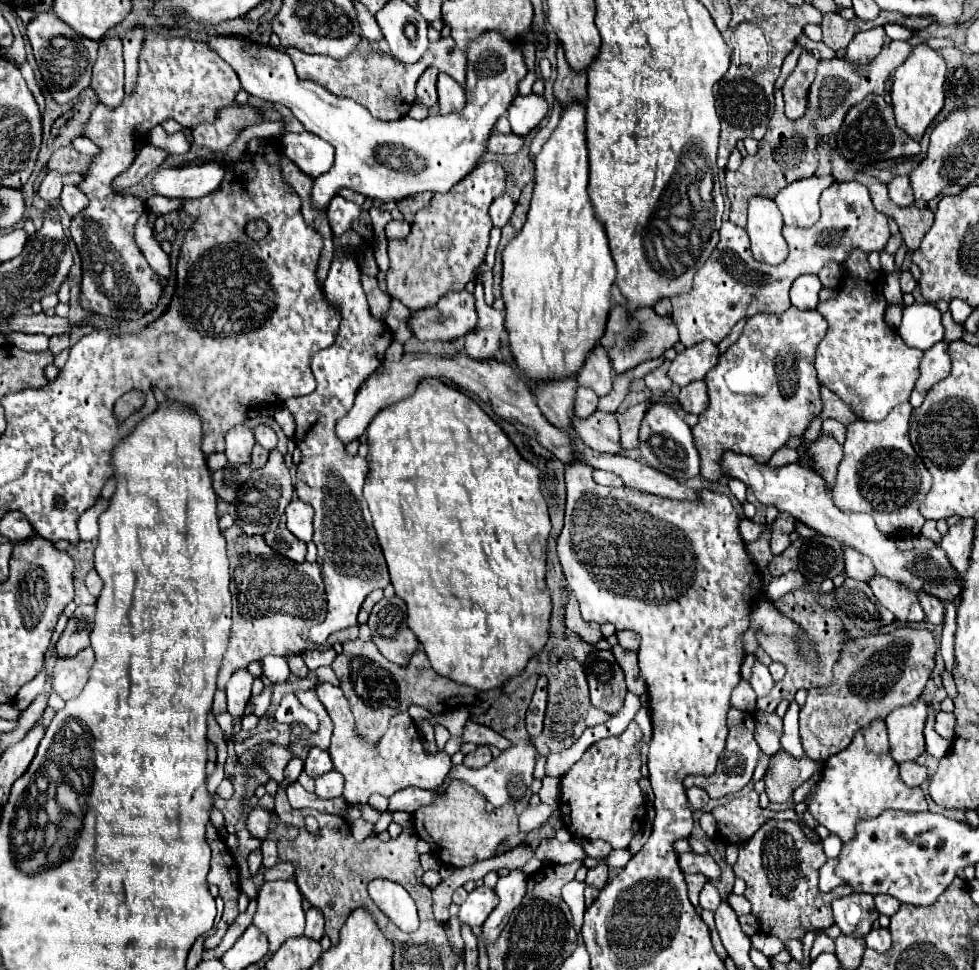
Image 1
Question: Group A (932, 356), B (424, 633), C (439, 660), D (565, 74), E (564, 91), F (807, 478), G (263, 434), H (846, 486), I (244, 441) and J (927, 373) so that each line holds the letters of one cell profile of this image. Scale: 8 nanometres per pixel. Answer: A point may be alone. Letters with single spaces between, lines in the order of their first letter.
A J
B C
D E
F
G
H
I

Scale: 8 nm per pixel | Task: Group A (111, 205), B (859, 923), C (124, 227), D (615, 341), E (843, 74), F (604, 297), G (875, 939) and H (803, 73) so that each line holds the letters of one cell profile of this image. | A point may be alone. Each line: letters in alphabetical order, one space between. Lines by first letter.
A C
B
D
E
F
G
H

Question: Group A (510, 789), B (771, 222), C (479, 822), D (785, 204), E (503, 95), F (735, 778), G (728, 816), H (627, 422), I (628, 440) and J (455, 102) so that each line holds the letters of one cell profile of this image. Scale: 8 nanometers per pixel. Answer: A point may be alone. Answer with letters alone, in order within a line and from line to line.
A
B
C
D
E
F
G
H I
J

